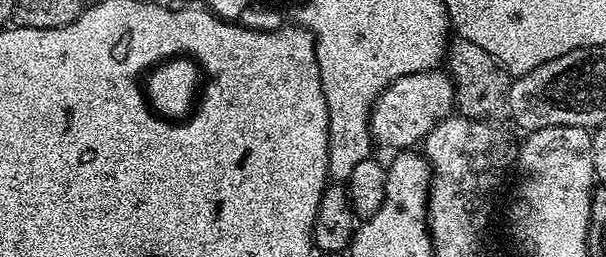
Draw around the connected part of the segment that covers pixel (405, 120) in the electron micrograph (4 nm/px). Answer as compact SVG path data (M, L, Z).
M433 69L417 75L404 75L391 83L372 106L370 126L373 140L379 146L381 143L391 149L415 148L425 135L429 135L439 123L453 114L455 105L456 90L452 87L451 74Z

